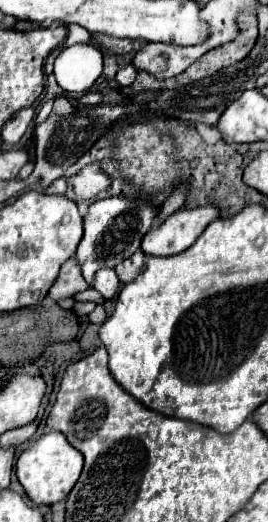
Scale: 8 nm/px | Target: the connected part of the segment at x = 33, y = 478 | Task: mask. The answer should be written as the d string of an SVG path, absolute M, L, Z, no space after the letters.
M58 431L44 433L40 439L32 441L18 457L16 461L16 475L22 487L26 489L28 497L36 505L52 505L56 501L62 501L68 497L72 487L76 485L80 473L82 473L84 457L78 449L74 449L66 437Z

